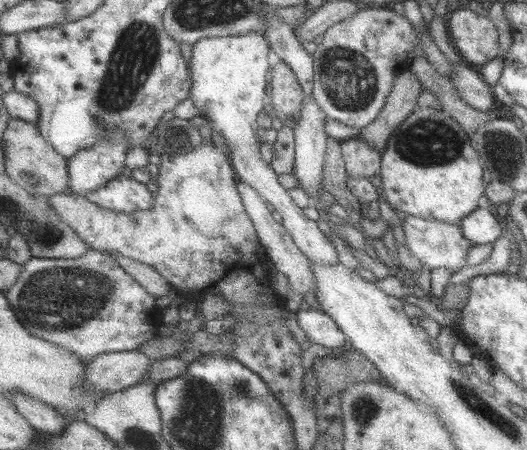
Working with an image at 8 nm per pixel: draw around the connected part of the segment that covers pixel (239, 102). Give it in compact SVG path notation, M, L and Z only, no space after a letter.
M253 32L240 36L208 38L194 45L191 62L193 89L191 98L217 132L221 132L229 144L240 180L251 184L276 211L283 215L284 225L294 236L298 247L312 262L325 265L340 263L338 250L332 240L322 232L318 222L308 218L306 210L295 201L295 197L282 182L276 170L262 156L260 138L260 114L271 102L272 64L270 64L271 41L265 33Z

